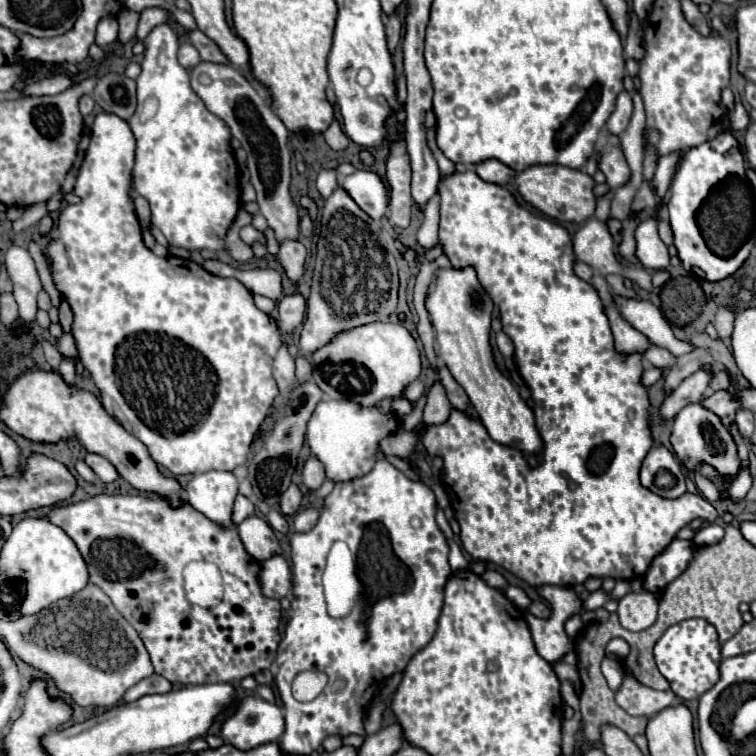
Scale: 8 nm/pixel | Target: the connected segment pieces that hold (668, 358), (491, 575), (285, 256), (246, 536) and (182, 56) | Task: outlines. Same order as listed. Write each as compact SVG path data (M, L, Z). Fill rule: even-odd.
M653 346L645 352L645 358L655 366L655 368L661 368L661 370L667 370L667 368L673 368L675 366L675 356L665 350L665 348L659 348L659 346Z
M487 568L485 572L483 572L483 580L489 584L489 586L493 586L493 588L507 588L507 580L503 578L503 574L501 572L497 572L497 570L493 570L493 568Z
M283 240L281 250L279 250L279 260L283 264L285 274L297 282L303 274L303 264L305 264L307 250L299 240Z
M249 516L237 526L239 538L245 546L245 550L257 560L263 562L273 554L279 554L279 542L273 534L273 528L259 516Z
M181 42L181 44L179 44L177 58L179 58L179 64L181 64L183 68L193 68L193 66L197 66L197 64L201 62L197 48L195 48L193 44L189 44L189 42Z

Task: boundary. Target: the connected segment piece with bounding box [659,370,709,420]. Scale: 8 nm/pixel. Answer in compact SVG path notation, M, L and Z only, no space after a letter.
M697 370L693 376L685 378L659 406L661 418L671 420L689 402L701 402L701 396L703 396L707 384L709 384L709 376L705 376L705 372L701 372L701 370Z

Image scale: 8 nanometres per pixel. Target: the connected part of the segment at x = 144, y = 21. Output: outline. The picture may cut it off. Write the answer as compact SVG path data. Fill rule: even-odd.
M147 8L141 12L141 20L139 20L139 28L136 31L138 41L144 41L145 36L159 24L163 24L167 20L167 12L159 10L159 8Z

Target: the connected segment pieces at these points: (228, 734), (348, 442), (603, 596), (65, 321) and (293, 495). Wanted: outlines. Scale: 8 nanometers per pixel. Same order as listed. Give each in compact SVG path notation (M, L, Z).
M245 696L221 724L221 738L237 750L277 742L283 734L283 710L259 696Z
M323 400L317 404L309 424L307 442L311 454L325 466L331 482L349 482L371 472L377 462L379 442L399 428L399 418L389 412L383 414L379 406L363 406L353 400Z
M599 589L589 595L587 599L583 601L583 609L585 610L596 610L603 607L605 602L610 598L610 594Z
M61 296L61 304L59 304L59 322L63 326L63 332L71 330L71 322L73 322L73 312L71 306L65 302L65 298Z
M291 484L287 490L285 490L285 494L281 496L281 514L285 514L285 516L295 516L297 514L297 510L299 510L299 506L301 506L301 490L295 486L295 484Z

